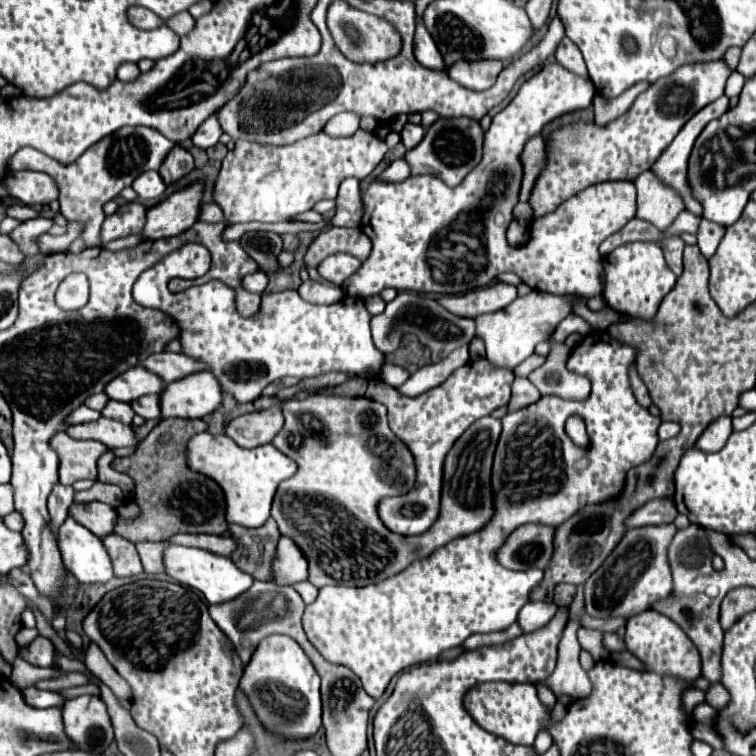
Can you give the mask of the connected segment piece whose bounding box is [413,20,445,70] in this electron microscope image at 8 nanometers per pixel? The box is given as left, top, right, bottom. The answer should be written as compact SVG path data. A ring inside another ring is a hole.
M423 20L417 22L417 30L415 30L415 48L413 48L413 54L417 58L417 62L421 62L425 68L433 68L433 70L439 70L439 68L445 68L443 62L441 62L441 54L433 42L433 38L429 36Z

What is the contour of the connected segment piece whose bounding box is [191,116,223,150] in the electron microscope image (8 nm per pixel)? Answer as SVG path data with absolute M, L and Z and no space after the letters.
M207 118L199 128L197 128L197 132L193 134L193 144L197 146L197 148L209 148L209 146L215 146L217 142L219 142L219 136L223 134L223 130L221 130L221 126L219 126L219 122L217 122L217 118Z

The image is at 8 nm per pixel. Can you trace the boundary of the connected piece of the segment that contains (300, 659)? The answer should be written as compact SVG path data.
M267 636L259 642L249 666L243 672L239 688L249 696L259 720L273 732L305 738L313 736L321 726L321 678L301 650L289 636Z

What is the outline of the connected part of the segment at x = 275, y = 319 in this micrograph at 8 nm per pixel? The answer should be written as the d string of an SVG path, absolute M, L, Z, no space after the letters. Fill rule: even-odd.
M189 242L161 260L161 274L159 262L145 270L133 286L133 298L141 306L169 314L181 326L183 352L209 364L211 372L221 380L221 388L233 394L237 402L253 402L267 384L285 376L303 380L327 372L343 372L379 378L385 354L371 340L371 314L363 298L345 296L337 304L317 306L305 302L297 290L283 290L265 294L261 310L251 318L243 318L235 310L233 292L223 282L207 282L179 294L169 292L167 284L171 278L197 278L207 270L209 250L199 242Z

